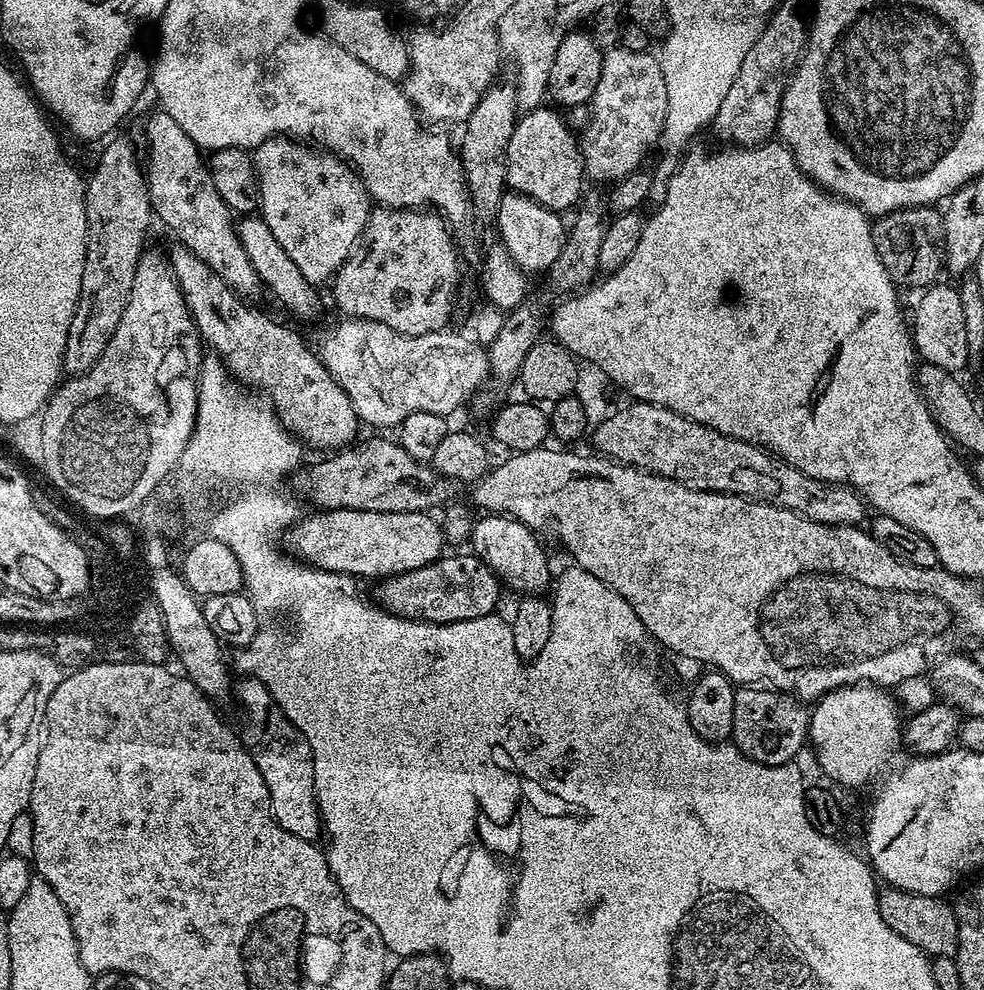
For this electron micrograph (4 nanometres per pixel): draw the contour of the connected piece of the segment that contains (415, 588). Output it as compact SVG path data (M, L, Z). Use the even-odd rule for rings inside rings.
M444 554L433 564L387 577L388 592L384 592L380 604L396 616L445 623L489 615L500 600L502 581L485 560L475 554L467 555Z

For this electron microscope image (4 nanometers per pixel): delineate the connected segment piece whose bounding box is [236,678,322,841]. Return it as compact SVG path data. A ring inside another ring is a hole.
M249 678L242 681L236 688L236 704L240 707L238 735L266 782L272 816L290 834L315 841L316 835L321 835L322 825L316 810L316 795L312 786L312 751L308 741L273 705L268 687L261 680Z

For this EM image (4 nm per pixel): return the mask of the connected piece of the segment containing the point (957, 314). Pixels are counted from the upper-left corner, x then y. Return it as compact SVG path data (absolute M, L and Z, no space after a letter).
M933 283L919 293L920 301L916 304L916 313L910 316L910 335L921 361L949 370L964 368L968 364L968 316L964 313L964 300L948 284Z

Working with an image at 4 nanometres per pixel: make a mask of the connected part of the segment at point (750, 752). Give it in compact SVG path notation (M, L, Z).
M740 686L736 688L734 698L734 726L730 740L742 755L749 756L754 762L770 766L790 764L797 759L804 744L806 748L809 719L809 709L786 692L767 686Z

